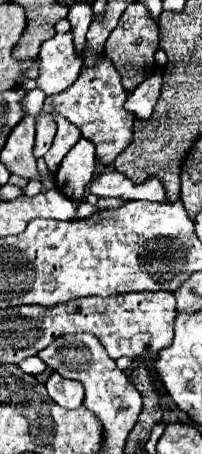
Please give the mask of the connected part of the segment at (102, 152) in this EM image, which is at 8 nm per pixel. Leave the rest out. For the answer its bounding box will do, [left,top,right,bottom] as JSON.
[39,60,133,166]

